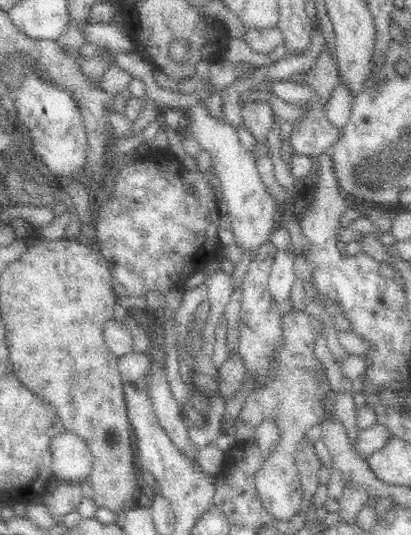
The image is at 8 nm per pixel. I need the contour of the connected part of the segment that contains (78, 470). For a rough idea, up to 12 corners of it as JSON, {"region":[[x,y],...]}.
{"region":[[64,429],[50,440],[52,478],[86,479],[92,453]]}

